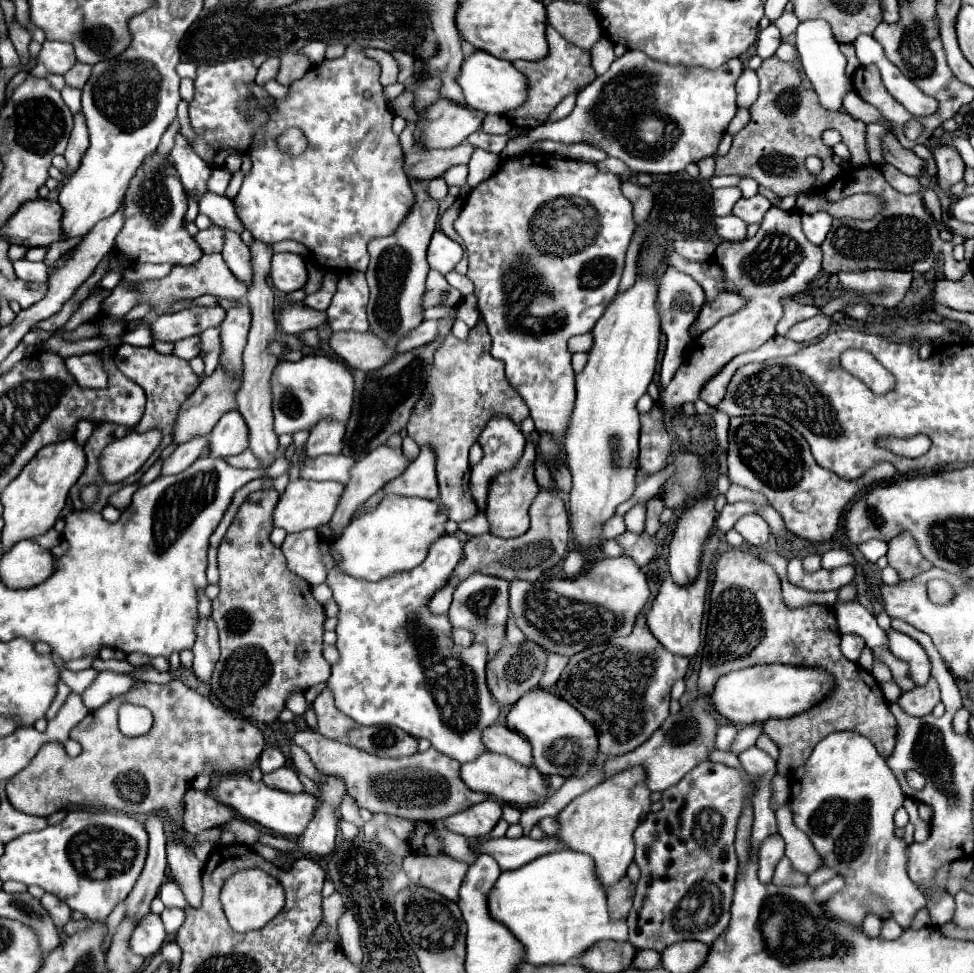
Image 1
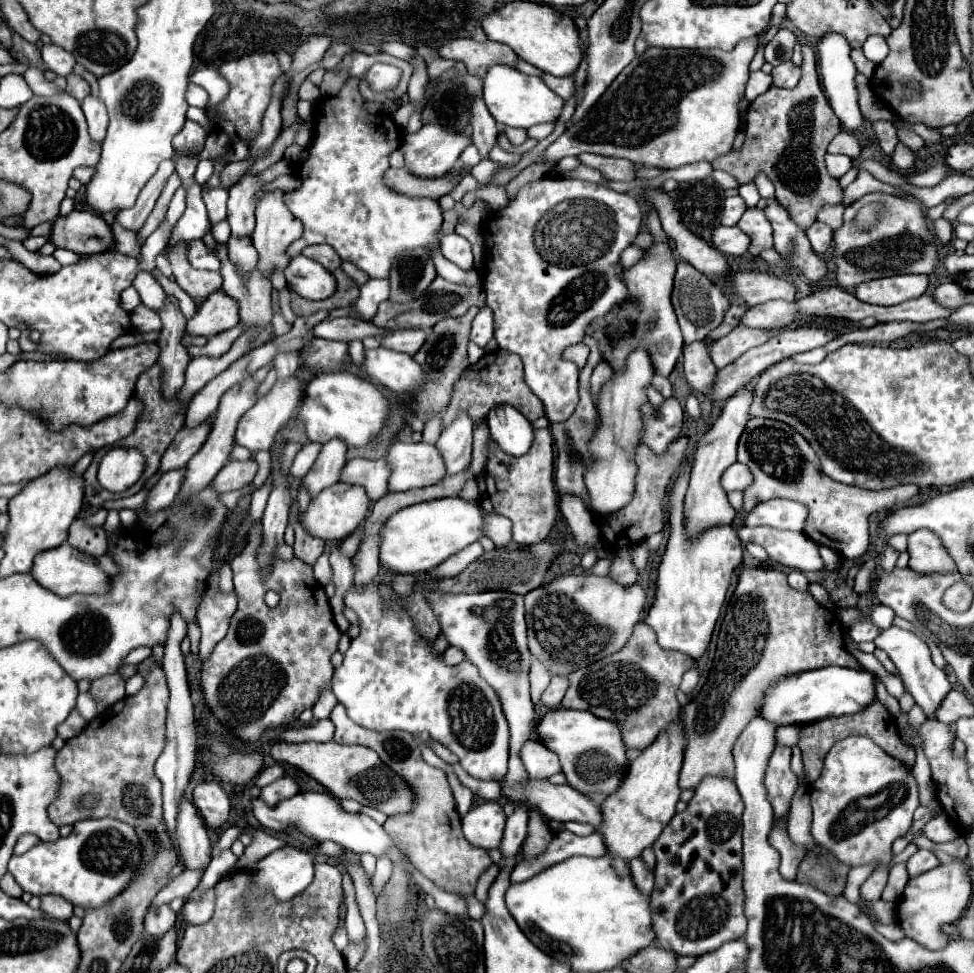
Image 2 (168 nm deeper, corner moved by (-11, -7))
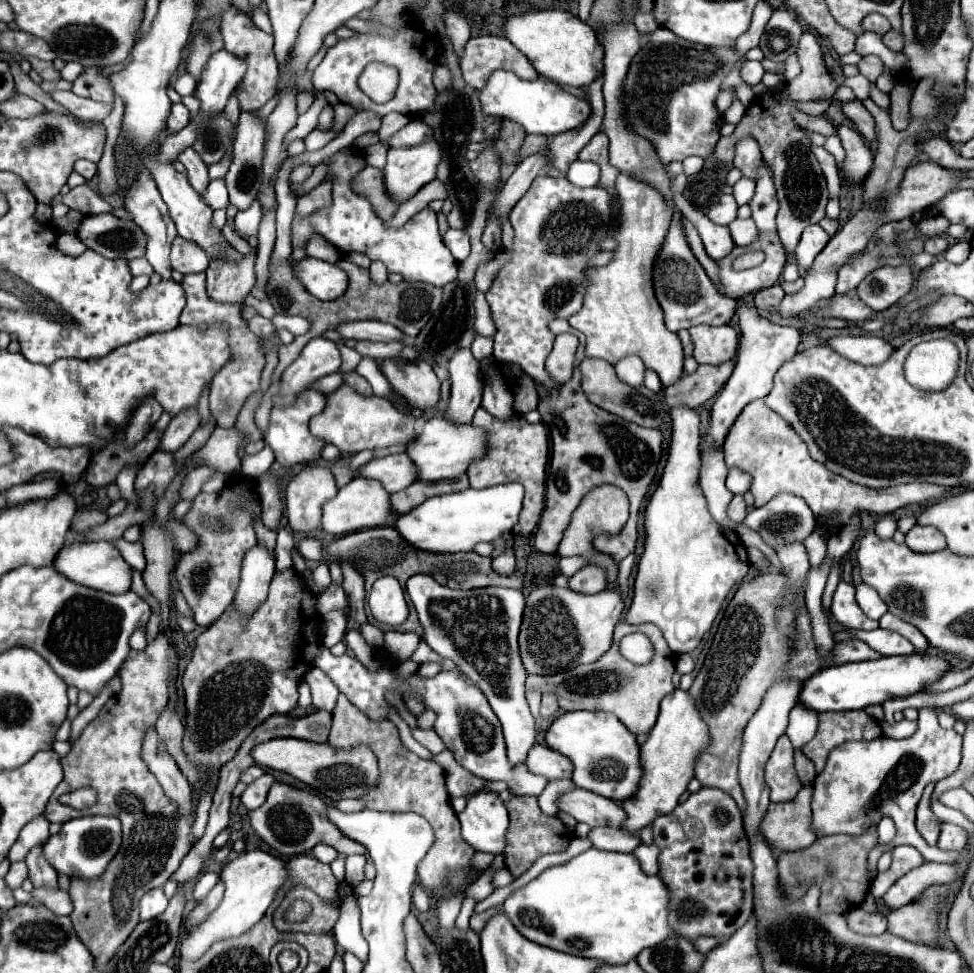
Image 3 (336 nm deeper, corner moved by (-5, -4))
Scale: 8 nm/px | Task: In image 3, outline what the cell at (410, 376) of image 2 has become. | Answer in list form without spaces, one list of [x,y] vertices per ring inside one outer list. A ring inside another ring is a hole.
[[[385,360],[381,372],[389,380],[393,392],[401,396],[409,408],[427,410],[437,406],[441,398],[441,382],[425,360]]]

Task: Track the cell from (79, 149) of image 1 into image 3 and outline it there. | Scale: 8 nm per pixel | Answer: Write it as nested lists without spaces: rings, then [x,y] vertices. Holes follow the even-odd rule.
[[[83,68],[71,90],[83,98],[113,102],[113,88],[109,78],[103,76],[103,68]]]

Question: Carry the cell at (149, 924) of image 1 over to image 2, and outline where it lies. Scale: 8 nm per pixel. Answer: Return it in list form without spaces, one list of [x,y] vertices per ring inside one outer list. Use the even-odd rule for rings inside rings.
[[[169,905],[159,907],[159,911],[151,911],[151,915],[145,915],[145,931],[159,939],[175,927],[175,921],[177,921],[177,915],[175,911],[169,909]]]

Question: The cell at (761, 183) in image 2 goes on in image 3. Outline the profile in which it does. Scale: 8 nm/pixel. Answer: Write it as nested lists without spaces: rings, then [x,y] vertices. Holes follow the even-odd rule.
[[[745,136],[735,144],[735,168],[739,168],[743,176],[753,178],[759,160],[761,160],[761,150],[753,136]]]

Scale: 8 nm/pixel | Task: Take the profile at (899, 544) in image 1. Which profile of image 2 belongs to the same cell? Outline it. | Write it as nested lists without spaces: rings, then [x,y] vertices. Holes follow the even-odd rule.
[[[919,529],[909,535],[907,553],[909,553],[909,569],[921,575],[953,573],[957,569],[953,559],[947,555],[945,547],[939,543],[937,535],[927,529]]]

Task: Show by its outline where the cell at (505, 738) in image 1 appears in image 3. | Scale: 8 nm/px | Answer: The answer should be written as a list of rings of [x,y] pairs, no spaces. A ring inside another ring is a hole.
[[[535,744],[529,750],[525,764],[527,764],[529,772],[533,772],[537,776],[545,776],[549,782],[561,780],[561,778],[571,778],[571,774],[573,774],[573,762],[567,756],[563,756],[557,750],[551,750],[547,746],[541,746],[541,744]]]

